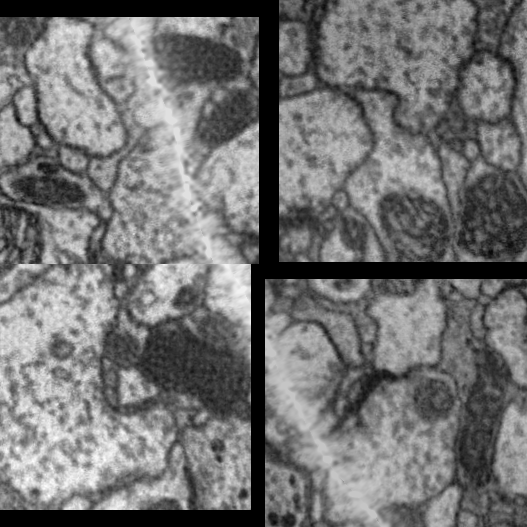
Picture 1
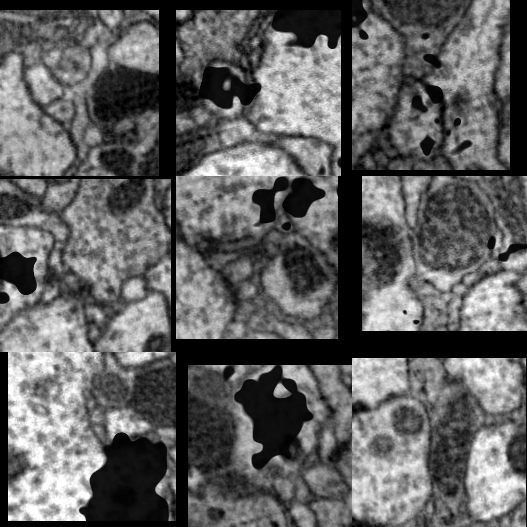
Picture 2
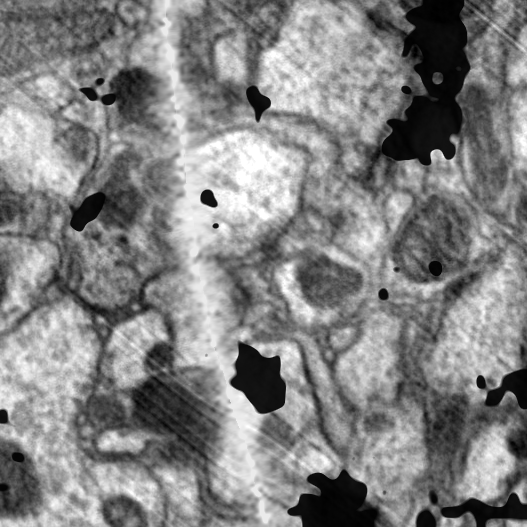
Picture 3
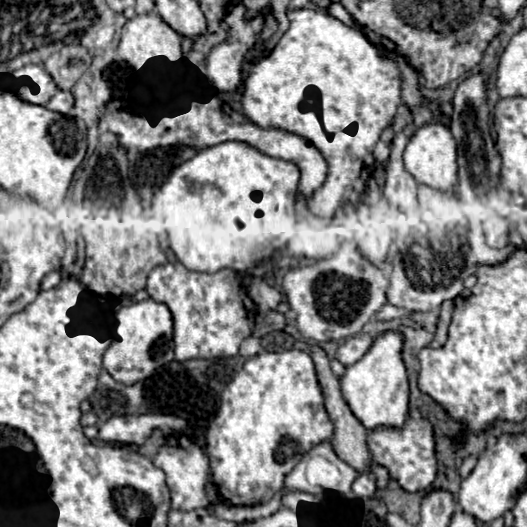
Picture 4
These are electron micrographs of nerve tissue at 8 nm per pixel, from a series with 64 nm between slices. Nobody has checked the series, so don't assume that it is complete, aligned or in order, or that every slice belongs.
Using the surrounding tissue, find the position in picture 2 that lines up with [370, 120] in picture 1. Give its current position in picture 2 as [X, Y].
[309, 166]

